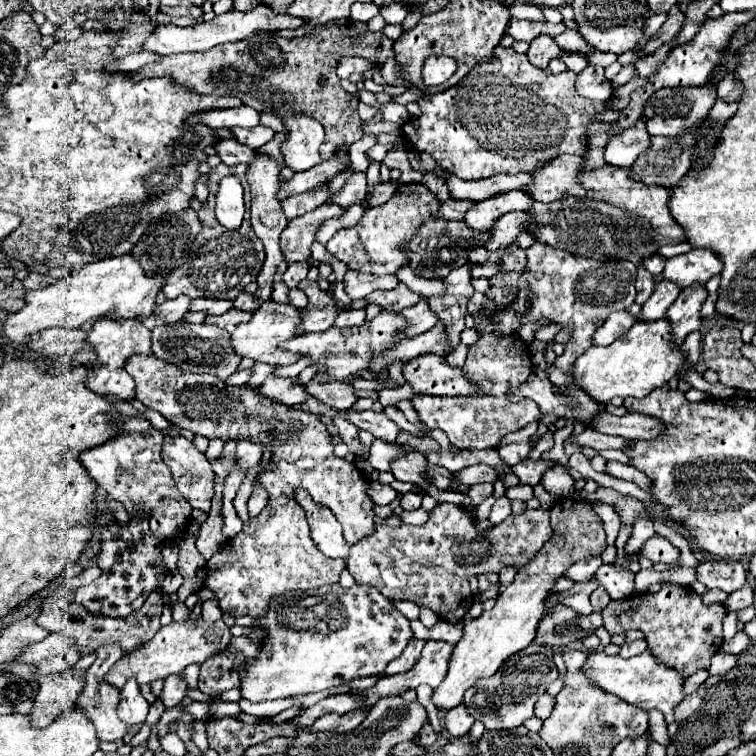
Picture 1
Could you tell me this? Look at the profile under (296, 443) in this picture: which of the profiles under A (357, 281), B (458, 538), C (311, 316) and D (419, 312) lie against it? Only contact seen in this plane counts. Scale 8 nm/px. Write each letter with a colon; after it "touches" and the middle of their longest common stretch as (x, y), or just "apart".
A: apart
B: touches (333, 515)
C: apart
D: apart

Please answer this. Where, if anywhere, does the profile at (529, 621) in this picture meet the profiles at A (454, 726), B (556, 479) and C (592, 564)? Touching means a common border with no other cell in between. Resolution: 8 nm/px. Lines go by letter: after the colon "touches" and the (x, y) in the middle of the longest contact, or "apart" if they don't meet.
A: touches (454, 707)
B: touches (566, 496)
C: touches (579, 560)

